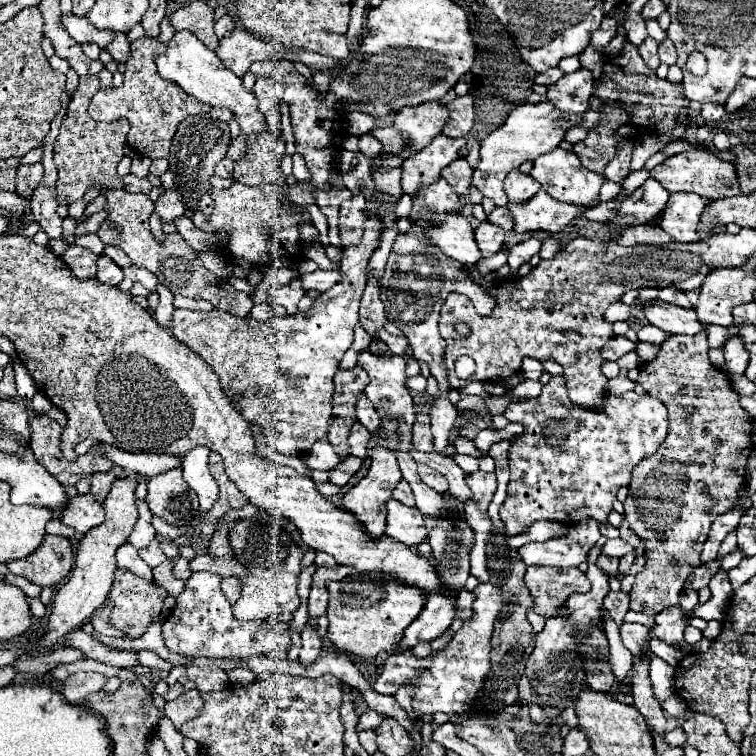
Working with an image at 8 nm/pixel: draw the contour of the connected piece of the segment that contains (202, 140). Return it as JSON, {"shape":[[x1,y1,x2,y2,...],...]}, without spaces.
{"shape":[[187,116,171,144,169,154,169,170,175,174,175,190,183,196,183,204,187,204,187,212,201,212,203,216,211,216,213,212,213,198,211,198,211,176,215,170,215,164,225,158,225,152,229,148,229,126,221,120,205,116]]}

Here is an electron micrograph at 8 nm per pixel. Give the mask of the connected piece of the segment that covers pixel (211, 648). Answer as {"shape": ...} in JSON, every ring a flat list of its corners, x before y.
{"shape":[[193,572,185,584,185,590,177,596,177,606,163,624,165,646,183,656,207,656,207,658,247,658,253,654,287,652,291,648,291,636,287,628,273,626,265,620,243,622,233,616,231,604,221,592,221,578,211,572]]}

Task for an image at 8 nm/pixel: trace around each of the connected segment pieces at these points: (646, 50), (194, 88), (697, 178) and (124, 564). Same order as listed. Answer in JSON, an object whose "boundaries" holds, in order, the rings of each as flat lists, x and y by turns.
{"boundaries":[[[645,38,645,42,639,46,639,54,651,70,655,70,661,64,657,56,657,42,653,38]],[[189,30,175,32,175,36,169,42,169,48,155,56,157,72,161,78,177,82,187,94,195,96,199,102,205,102,209,106,225,106,233,112,235,120,239,122,243,134,259,134,267,130,265,114,257,108,257,98,243,88,241,78,235,76,231,70,227,70,215,52,211,52,203,42,197,40,197,36]],[[705,150,681,152,675,156,669,156,663,164,652,169,650,174,667,188,667,192,695,192,707,200,717,200,717,198,725,198,739,192,739,182,737,182,733,164,715,158,713,154,707,154]],[[123,544,117,550,117,567,125,568,129,572,133,572,135,576,139,578,145,578,145,580,153,580,153,574,151,574,151,568,139,558,137,550,131,546,131,544]]]}

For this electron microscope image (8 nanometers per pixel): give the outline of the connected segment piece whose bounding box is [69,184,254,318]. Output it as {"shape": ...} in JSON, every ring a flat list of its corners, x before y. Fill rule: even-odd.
{"shape":[[91,184,91,188,85,192,83,200,77,200,73,204,69,204,69,216,73,220,79,220,85,214,87,204,91,204,91,200,95,200,97,196,105,196,105,212,107,212,107,220,101,222,97,234,105,244,117,246,121,248,135,266,143,266,149,272,153,272,157,276,157,280,169,288,173,294,181,294,187,298,203,298,207,302,211,302,217,310,225,310,231,312,235,316,246,318,250,316,251,309,254,304,243,292,239,292,237,288,233,288,229,282,219,280,213,272,209,272,197,252,179,236,179,233,170,233,166,236,165,242,159,244,151,230,149,230,149,216,153,214,153,202,147,194,131,194,125,190,105,190,99,188,99,184]]}

